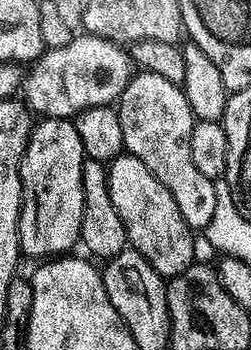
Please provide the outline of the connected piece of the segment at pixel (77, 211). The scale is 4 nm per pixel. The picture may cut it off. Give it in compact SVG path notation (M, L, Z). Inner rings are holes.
M42 117L29 134L27 148L21 157L21 215L17 235L21 241L21 254L36 260L52 260L65 256L81 237L83 220L83 168L85 167L83 144L79 140L76 121L67 118Z

